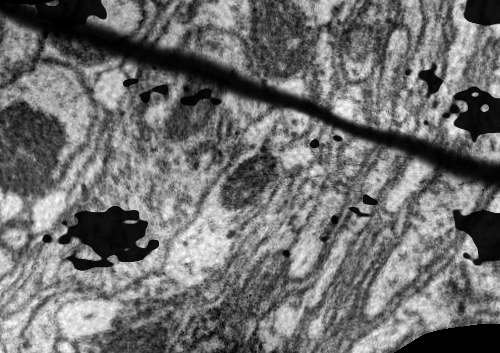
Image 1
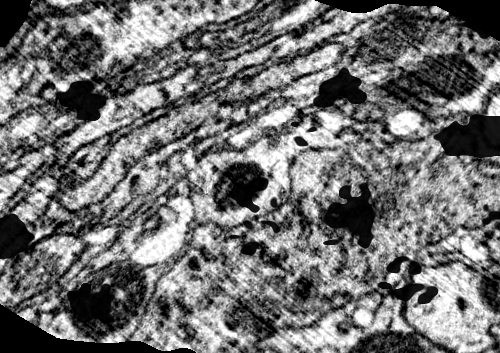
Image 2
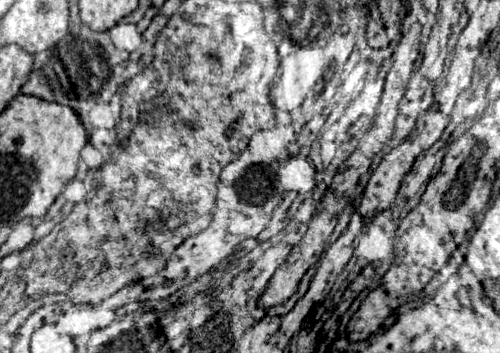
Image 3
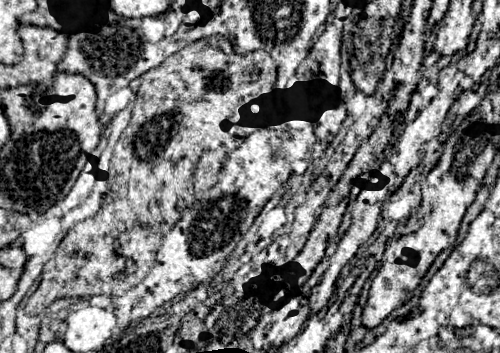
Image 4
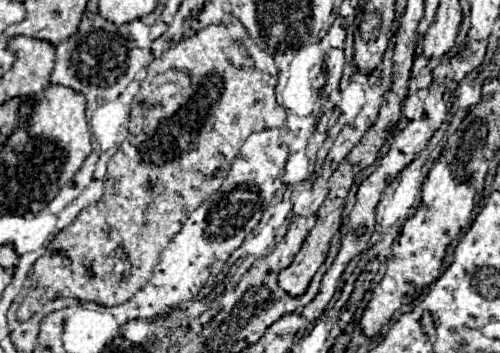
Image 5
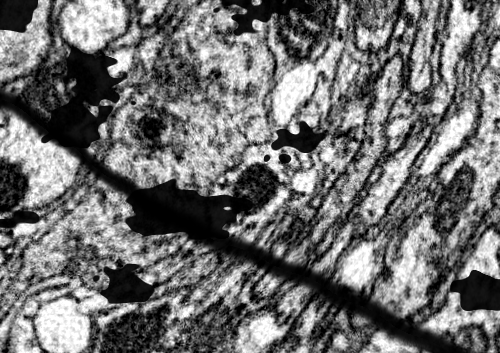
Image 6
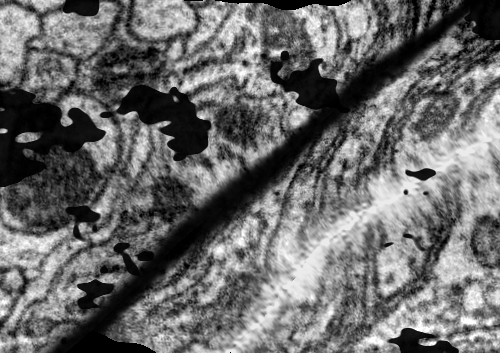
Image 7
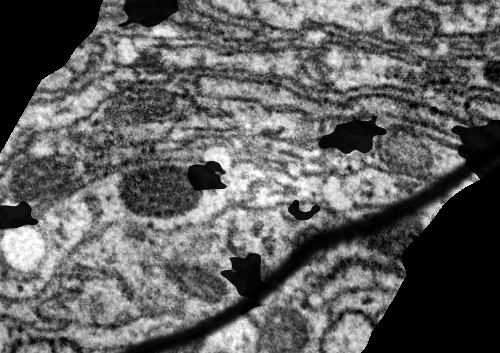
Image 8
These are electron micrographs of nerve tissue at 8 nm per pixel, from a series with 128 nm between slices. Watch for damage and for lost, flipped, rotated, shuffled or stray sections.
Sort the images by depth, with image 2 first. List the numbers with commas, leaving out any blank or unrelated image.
2, 6, 3, 1, 5, 4, 7, 8

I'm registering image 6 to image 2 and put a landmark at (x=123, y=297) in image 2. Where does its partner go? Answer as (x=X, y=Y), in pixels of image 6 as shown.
(x=298, y=21)

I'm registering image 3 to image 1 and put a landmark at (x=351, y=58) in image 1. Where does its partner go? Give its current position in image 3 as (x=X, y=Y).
(x=372, y=33)

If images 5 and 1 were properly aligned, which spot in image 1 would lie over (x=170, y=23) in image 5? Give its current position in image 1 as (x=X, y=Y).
(x=163, y=41)

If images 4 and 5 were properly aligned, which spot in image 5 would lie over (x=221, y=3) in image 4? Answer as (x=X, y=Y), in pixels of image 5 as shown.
(x=218, y=4)

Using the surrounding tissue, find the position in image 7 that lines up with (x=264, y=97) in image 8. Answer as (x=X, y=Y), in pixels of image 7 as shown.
(x=303, y=194)

